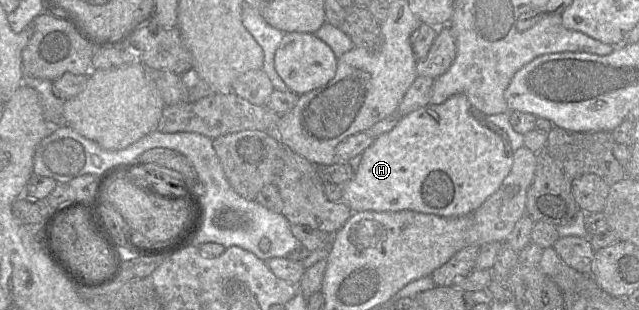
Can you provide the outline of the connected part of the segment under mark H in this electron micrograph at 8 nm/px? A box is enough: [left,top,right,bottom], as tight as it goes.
[342,93,514,217]

